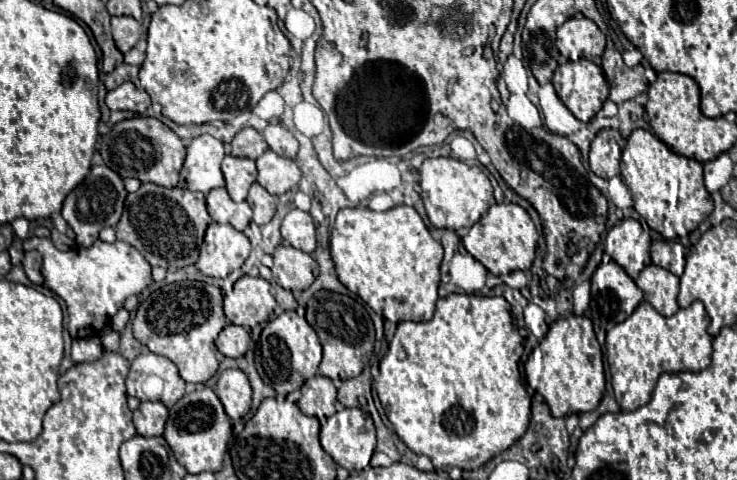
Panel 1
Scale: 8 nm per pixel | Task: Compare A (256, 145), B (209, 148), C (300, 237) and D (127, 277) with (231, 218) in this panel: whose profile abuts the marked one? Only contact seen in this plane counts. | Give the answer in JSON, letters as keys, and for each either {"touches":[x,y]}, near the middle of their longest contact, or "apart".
{"A":"apart","B":{"touches":[214,188]},"C":"apart","D":"apart"}

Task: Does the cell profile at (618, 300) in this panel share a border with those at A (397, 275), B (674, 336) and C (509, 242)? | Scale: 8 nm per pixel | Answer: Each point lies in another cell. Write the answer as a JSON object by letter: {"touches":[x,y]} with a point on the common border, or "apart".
{"A":"apart","B":{"touches":[627,317]},"C":"apart"}

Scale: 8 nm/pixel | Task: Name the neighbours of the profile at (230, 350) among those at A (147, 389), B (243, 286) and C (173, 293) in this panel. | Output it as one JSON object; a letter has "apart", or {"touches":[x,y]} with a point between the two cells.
{"A":"apart","B":{"touches":[239,325]},"C":{"touches":[216,338]}}

